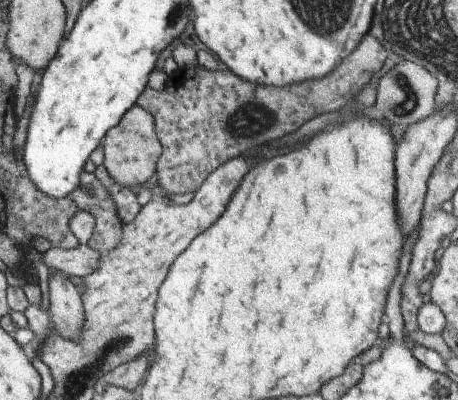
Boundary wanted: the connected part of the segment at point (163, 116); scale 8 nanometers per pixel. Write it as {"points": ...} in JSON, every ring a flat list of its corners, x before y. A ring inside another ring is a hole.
{"points":[[366,35,330,75,310,83,292,83,290,87,254,85,228,68,210,71,198,63,194,67,178,67,162,91,146,86,135,103,154,115,155,132,162,146,157,163,159,186,165,196,196,193,212,171,240,157,250,147,288,135,316,115,342,109,389,57,391,52,378,39]]}

